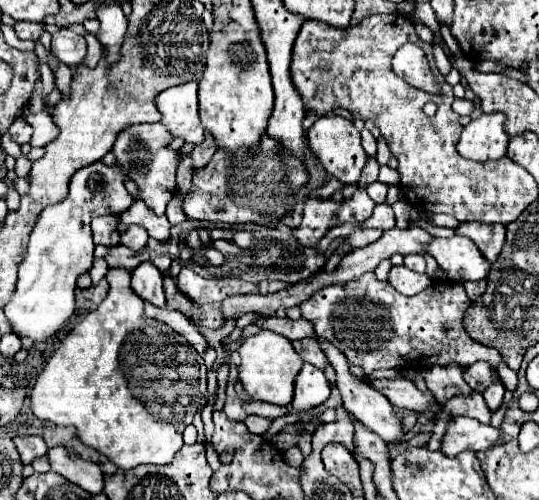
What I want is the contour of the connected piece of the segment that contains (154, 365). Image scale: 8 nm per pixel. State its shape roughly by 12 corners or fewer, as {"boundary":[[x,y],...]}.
{"boundary":[[131,271],[47,361],[31,409],[119,469],[165,465],[203,357]]}

